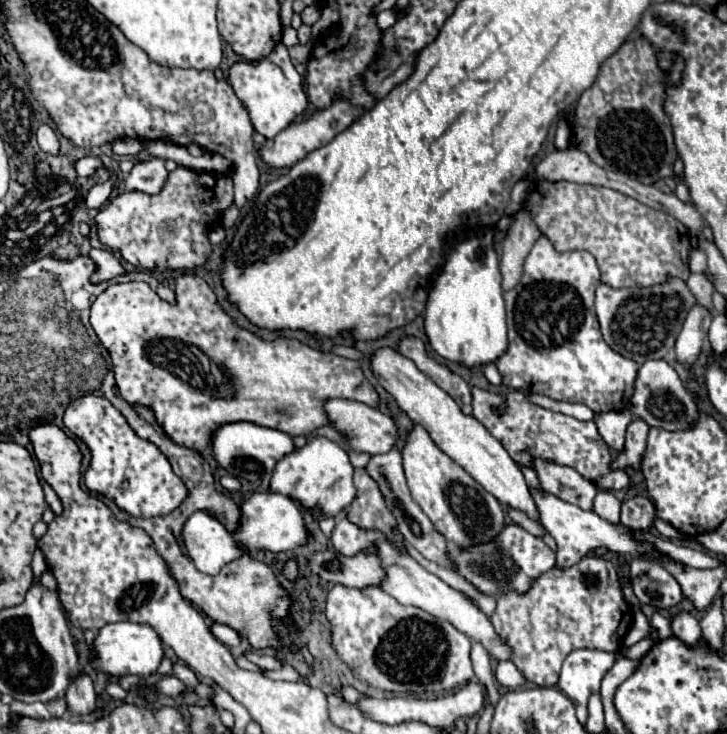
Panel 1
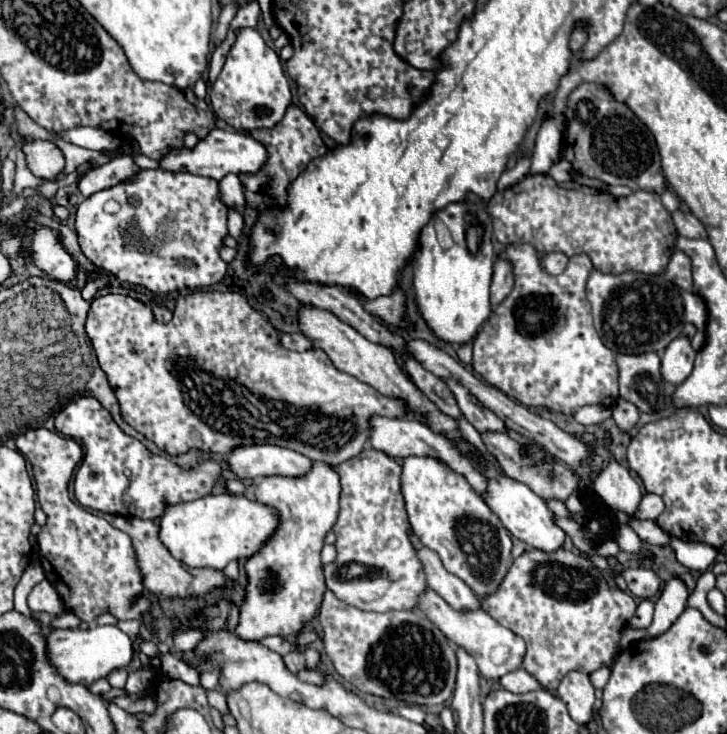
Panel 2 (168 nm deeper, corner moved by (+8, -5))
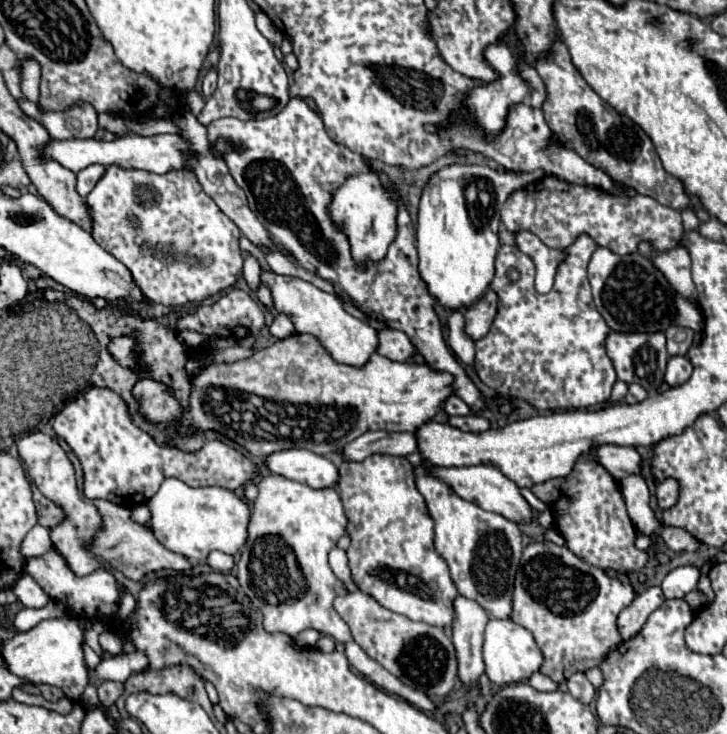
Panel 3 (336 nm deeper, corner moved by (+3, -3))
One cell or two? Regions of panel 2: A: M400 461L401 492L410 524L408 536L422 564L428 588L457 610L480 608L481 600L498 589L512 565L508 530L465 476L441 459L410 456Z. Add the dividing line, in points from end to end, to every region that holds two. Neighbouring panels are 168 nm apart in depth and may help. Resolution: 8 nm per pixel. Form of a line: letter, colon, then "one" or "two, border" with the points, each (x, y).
A: two, border (410, 528), (426, 546), (438, 555), (442, 564), (460, 578), (481, 599)

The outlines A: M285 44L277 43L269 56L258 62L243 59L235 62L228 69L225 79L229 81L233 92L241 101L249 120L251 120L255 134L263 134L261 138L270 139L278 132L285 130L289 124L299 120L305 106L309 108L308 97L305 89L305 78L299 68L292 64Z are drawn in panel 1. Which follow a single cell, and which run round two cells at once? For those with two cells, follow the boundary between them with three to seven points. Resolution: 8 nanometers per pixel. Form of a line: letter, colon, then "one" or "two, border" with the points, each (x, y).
A: one

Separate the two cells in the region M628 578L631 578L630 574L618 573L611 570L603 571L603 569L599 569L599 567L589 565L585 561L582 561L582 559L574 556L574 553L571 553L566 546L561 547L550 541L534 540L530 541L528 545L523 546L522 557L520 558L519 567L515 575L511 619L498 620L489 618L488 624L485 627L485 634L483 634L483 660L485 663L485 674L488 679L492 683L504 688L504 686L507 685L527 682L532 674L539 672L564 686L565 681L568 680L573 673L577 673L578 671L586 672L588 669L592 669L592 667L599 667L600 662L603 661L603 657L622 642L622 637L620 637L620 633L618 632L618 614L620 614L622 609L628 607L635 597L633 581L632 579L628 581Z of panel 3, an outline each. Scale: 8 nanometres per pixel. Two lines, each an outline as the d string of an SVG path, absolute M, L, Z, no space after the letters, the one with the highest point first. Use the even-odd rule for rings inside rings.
M530 541L523 546L522 557L515 575L513 592L513 610L511 620L532 632L536 644L544 656L539 673L550 677L563 686L565 681L578 671L586 672L599 667L603 657L622 642L618 632L618 614L632 603L635 597L630 574L611 570L603 571L599 567L587 564L574 556L566 546L561 547L550 541Z
M489 618L485 634L483 634L483 660L488 679L504 688L507 685L527 682L532 674L539 672L540 666L543 665L544 656L531 631L514 623L511 619Z

